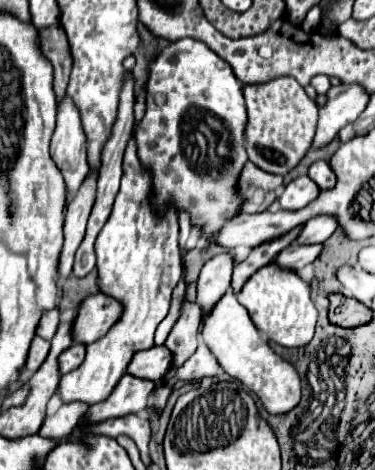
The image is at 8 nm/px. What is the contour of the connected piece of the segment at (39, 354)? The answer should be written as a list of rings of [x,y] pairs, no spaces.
[[[35,336],[33,338],[33,344],[31,344],[31,348],[29,348],[28,356],[25,362],[25,366],[27,366],[27,374],[31,376],[33,372],[37,372],[37,368],[45,362],[45,358],[47,358],[47,354],[49,354],[49,346],[51,346],[51,342],[49,340],[43,340],[41,336]]]

